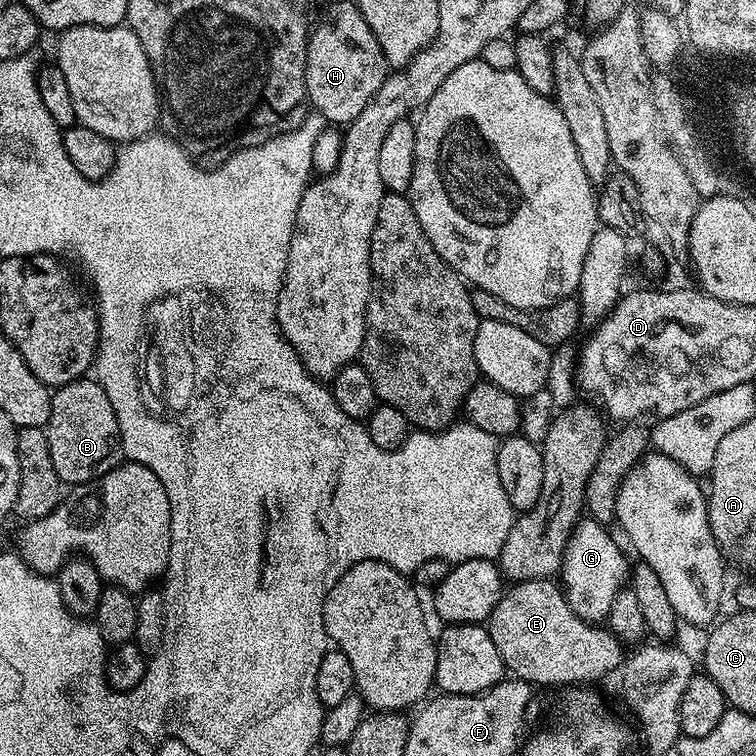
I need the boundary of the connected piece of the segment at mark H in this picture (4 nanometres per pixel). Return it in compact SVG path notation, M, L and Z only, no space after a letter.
M336 4L324 16L320 25L311 29L306 54L306 97L315 111L332 126L347 126L370 106L378 94L390 69L374 38L374 30L366 26L359 7L352 4Z

